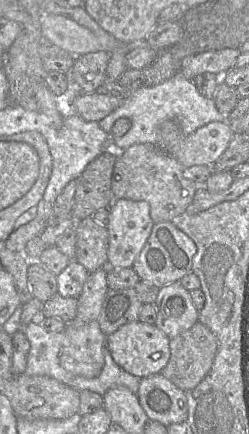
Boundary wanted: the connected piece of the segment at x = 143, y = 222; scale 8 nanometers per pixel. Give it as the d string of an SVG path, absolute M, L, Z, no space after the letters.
M115 199L109 207L108 266L130 268L144 248L154 221L146 201Z

